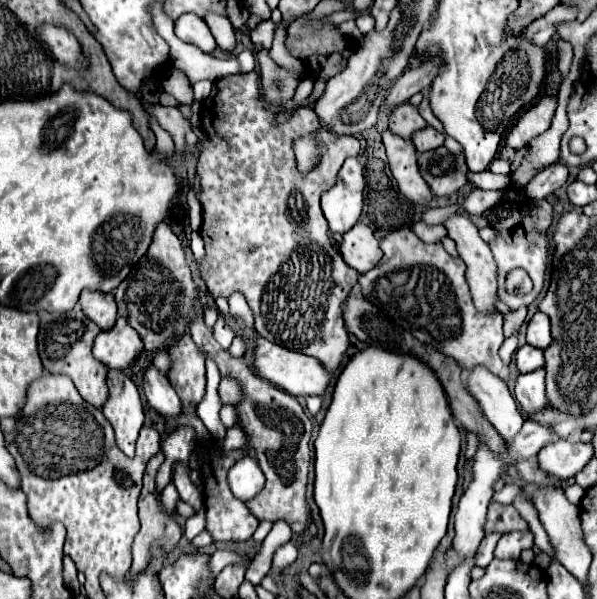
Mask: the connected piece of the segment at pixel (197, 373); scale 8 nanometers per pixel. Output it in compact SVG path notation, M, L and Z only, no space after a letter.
M186 333L182 335L172 347L170 347L170 369L168 369L168 379L174 387L174 391L178 393L182 407L198 407L198 403L202 401L204 393L206 393L206 367L204 367L204 355L198 351L196 343L192 341L192 337Z

